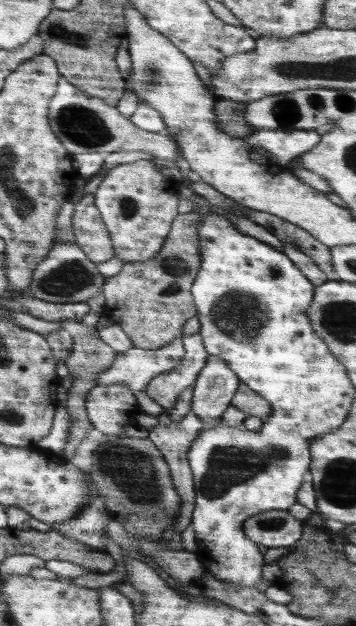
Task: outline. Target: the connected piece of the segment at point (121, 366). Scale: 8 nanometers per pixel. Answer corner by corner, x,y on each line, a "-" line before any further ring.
181,335
157,350
133,347
117,354
110,367
95,377
95,382
99,386
125,383
132,392
139,392
147,388
151,378
176,368
185,353
184,338

